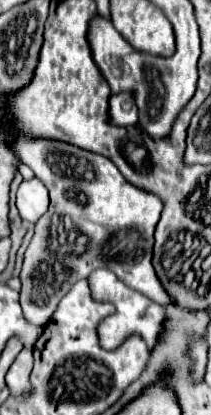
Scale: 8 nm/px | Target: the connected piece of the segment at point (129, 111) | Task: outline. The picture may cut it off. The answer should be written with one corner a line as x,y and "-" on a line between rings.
119,93
111,95
109,99
109,113
107,121
113,127
129,127
137,123
137,107
133,93

